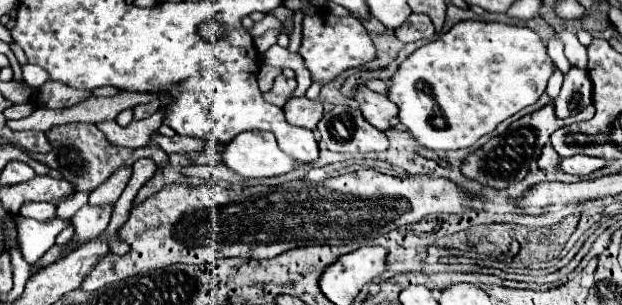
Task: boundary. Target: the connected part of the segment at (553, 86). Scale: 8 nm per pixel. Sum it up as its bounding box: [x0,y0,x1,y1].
[546,68,563,99]

